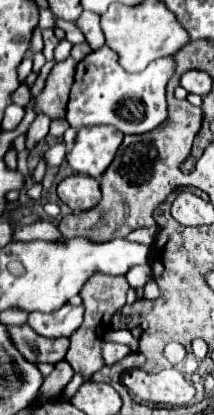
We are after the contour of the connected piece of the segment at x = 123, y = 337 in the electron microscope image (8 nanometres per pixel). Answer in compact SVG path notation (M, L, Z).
M118 329L109 330L107 334L104 334L103 340L105 342L119 342L131 347L132 352L138 351L139 339L133 338L130 330L128 329Z

